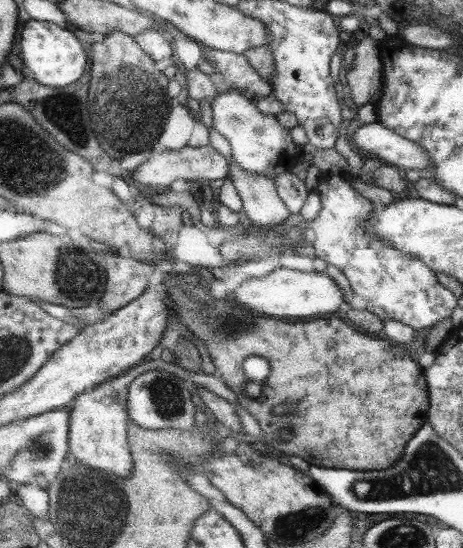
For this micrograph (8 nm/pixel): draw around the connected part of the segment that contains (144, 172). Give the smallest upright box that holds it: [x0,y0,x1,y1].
[131,144,227,193]

